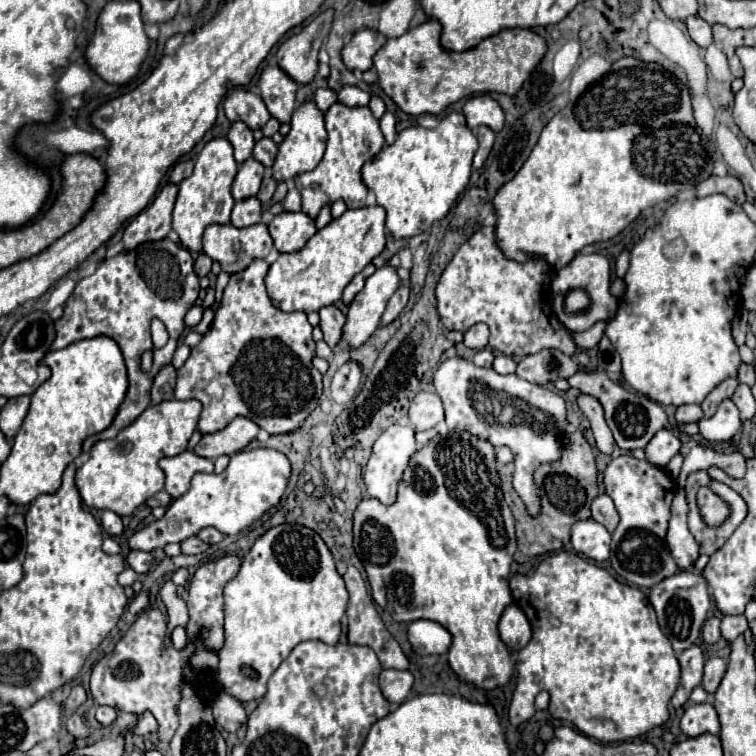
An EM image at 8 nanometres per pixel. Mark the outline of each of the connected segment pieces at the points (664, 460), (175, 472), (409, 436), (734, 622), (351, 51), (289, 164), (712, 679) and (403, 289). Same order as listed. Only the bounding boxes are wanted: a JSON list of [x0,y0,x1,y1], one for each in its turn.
[[646,429,680,467],[160,451,214,499],[364,425,418,505],[720,615,748,641],[342,29,386,71],[272,103,326,181],[702,657,726,695],[382,269,408,327]]

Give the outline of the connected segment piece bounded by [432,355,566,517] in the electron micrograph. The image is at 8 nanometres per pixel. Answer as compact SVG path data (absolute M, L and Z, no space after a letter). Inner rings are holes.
M450 357L436 369L432 385L446 409L446 425L452 433L470 433L494 447L506 445L514 455L512 487L526 505L530 517L542 511L542 491L534 483L534 471L542 463L562 457L562 435L566 435L566 401L558 393L528 383L516 375L498 375L494 369L476 367L464 357Z

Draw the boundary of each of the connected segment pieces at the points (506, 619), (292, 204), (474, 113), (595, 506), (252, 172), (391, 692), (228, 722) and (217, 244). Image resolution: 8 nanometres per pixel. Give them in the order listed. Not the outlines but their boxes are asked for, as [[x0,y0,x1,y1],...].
[[498,605,532,649],[282,185,302,211],[462,95,504,133],[592,495,618,533],[232,159,264,201],[380,669,414,703],[212,693,248,733],[204,223,272,273]]

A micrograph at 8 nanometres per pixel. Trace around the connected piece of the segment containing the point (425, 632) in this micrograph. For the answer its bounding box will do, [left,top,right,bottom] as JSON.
[408,619,452,655]

